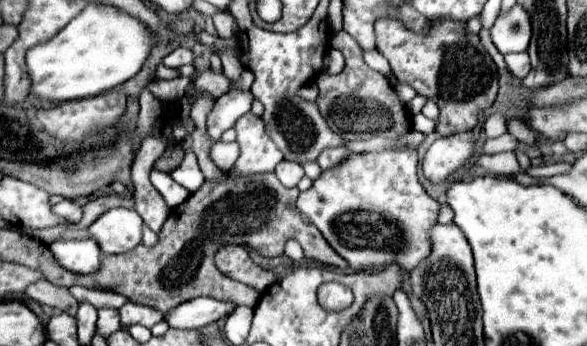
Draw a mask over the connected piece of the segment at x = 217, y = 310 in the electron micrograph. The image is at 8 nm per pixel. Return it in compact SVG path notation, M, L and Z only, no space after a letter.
M197 297L181 303L167 315L169 327L177 329L201 329L209 323L229 317L237 309L235 303L217 301L211 297Z

